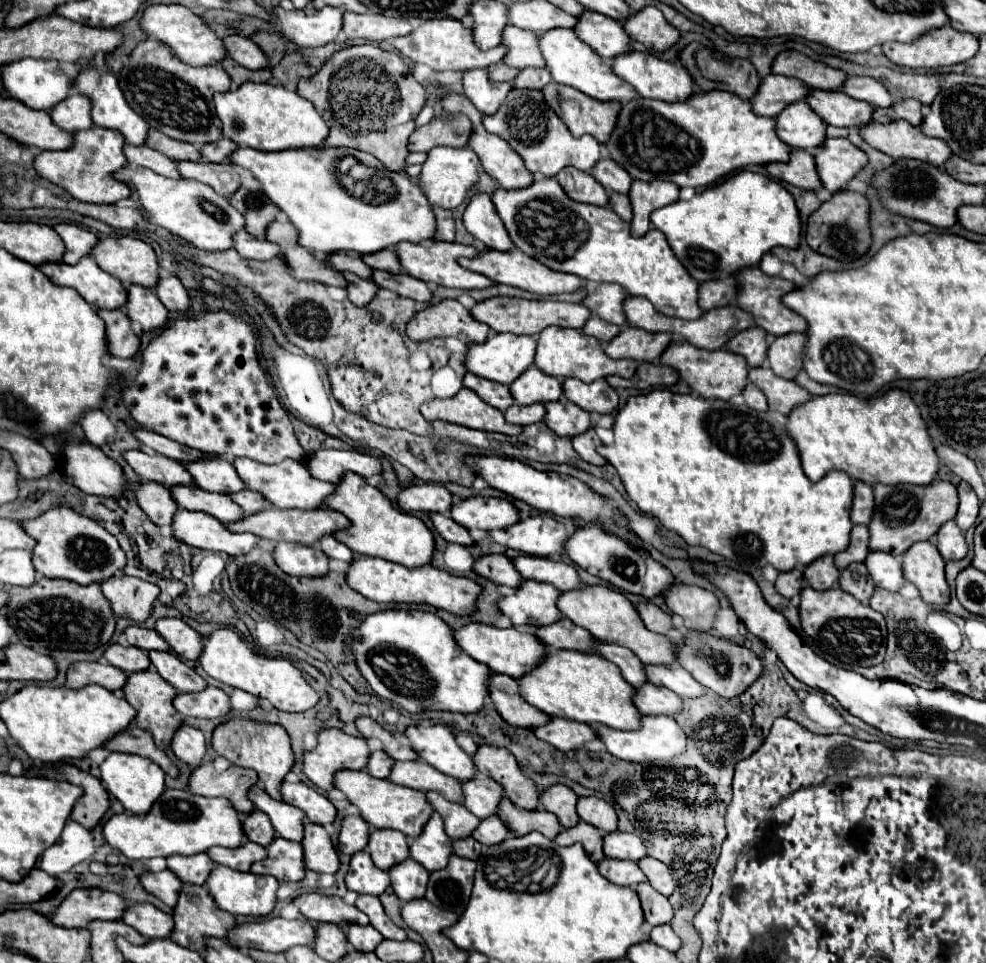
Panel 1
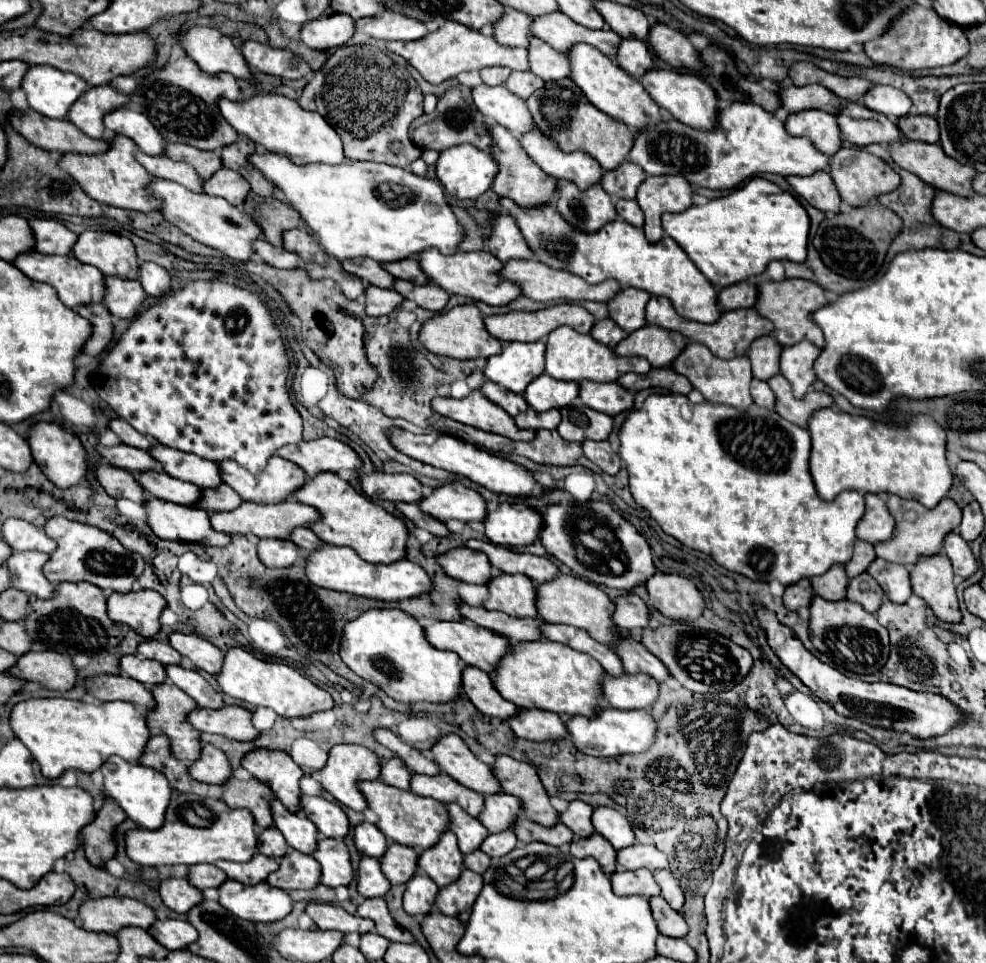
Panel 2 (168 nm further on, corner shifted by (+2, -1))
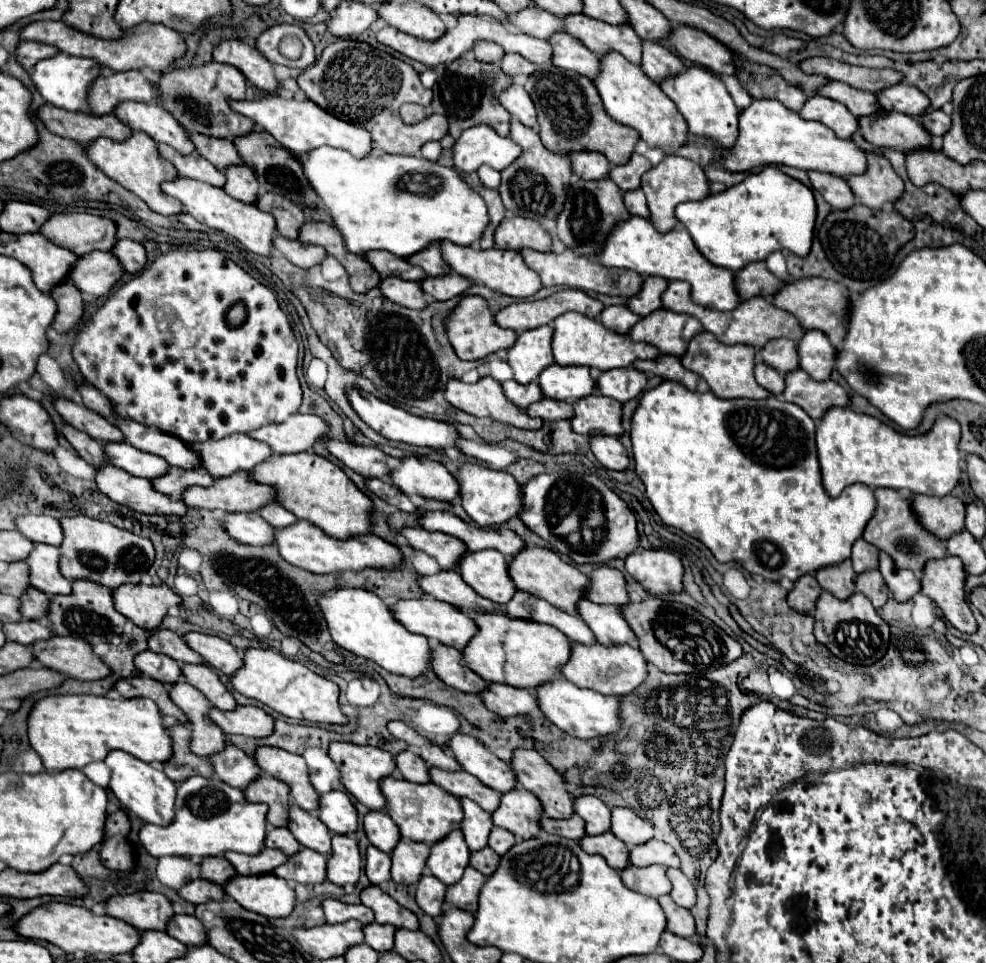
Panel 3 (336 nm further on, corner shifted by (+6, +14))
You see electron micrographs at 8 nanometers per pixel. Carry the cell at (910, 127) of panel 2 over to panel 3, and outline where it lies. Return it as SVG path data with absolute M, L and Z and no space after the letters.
M929 110L923 116L923 126L933 136L943 136L949 130L949 124L951 124L951 120L943 110Z

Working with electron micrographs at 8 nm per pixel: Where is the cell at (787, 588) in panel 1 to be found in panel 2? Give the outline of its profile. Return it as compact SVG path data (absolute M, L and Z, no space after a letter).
M801 579L801 583L793 583L793 587L785 587L783 593L783 603L787 609L797 611L799 607L809 607L813 597L813 589L811 589L811 581L809 579Z

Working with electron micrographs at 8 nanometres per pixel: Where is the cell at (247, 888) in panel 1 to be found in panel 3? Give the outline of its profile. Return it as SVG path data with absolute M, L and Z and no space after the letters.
M273 874L235 876L227 882L225 892L245 910L265 918L285 918L295 908L295 890Z

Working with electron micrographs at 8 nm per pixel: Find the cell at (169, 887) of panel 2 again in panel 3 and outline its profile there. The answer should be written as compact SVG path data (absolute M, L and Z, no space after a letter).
M197 878L197 880L189 882L187 886L183 886L183 888L179 890L179 896L185 898L187 902L203 904L203 902L209 902L209 900L223 900L225 888L221 888L219 884L213 884L213 882L209 882L209 880Z

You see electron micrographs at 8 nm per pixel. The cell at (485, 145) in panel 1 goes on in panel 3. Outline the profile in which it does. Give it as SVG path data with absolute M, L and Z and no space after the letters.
M511 120L511 138L523 148L523 154L509 168L501 170L499 194L503 198L505 210L513 216L525 216L537 222L555 220L565 204L565 188L569 188L573 174L567 156L549 152L541 144L539 134L523 126L519 120Z

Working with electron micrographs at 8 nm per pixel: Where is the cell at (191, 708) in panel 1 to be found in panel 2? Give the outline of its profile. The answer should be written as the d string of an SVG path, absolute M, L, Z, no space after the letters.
M225 705L219 711L197 707L187 715L187 719L197 731L219 733L237 741L251 741L259 735L251 725L251 713L239 705Z

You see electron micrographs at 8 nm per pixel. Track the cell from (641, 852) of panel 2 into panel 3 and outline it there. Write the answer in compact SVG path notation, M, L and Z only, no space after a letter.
M651 840L631 850L631 864L639 868L653 866L653 864L661 864L665 868L679 868L679 858L669 844L661 840Z

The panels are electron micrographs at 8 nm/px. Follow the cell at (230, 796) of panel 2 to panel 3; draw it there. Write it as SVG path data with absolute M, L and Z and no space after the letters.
M261 776L253 784L249 784L249 788L245 790L245 798L249 802L269 804L267 822L271 826L281 828L281 826L289 824L289 808L291 808L289 786L283 784L281 780L271 778L271 776Z

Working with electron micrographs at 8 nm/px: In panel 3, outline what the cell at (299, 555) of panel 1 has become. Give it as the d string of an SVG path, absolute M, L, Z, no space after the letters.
M235 512L221 520L221 528L241 544L265 546L273 542L273 526L267 524L257 512Z

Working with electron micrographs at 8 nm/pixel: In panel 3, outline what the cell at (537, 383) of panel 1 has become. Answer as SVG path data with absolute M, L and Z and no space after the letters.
M551 364L541 372L537 382L543 394L551 400L571 402L595 392L595 378L591 376L591 368Z

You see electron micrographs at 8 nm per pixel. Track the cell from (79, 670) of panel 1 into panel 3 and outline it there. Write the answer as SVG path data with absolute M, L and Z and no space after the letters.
M133 676L133 678L127 678L127 680L119 680L115 684L115 690L123 696L123 698L151 698L159 710L167 716L173 716L177 718L181 724L187 724L187 716L173 704L173 700L169 698L169 690L165 684L153 680L153 678L147 678L147 676Z

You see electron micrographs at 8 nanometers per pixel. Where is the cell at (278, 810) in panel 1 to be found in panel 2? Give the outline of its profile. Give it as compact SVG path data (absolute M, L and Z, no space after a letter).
M277 799L271 801L271 815L273 815L273 825L283 833L291 849L297 849L307 855L315 851L317 827L313 827L313 821L309 821L303 813L287 811L283 803Z

